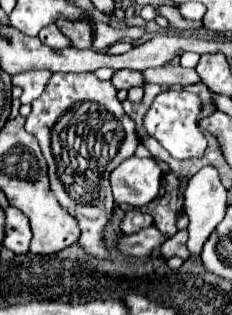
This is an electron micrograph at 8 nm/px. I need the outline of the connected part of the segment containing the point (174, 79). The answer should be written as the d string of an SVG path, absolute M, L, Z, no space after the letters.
M168 63L168 65L156 67L156 69L146 69L146 71L142 71L142 75L144 75L146 83L160 83L164 87L192 85L192 83L200 81L200 77L194 69L184 69L184 67L178 67L176 63Z

